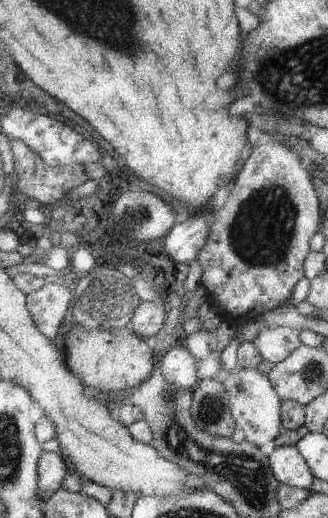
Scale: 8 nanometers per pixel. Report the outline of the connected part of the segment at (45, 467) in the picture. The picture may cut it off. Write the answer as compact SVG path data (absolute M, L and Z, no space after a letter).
M44 452L39 458L39 489L45 497L64 488L64 476L68 476L70 470L64 459L58 452Z

